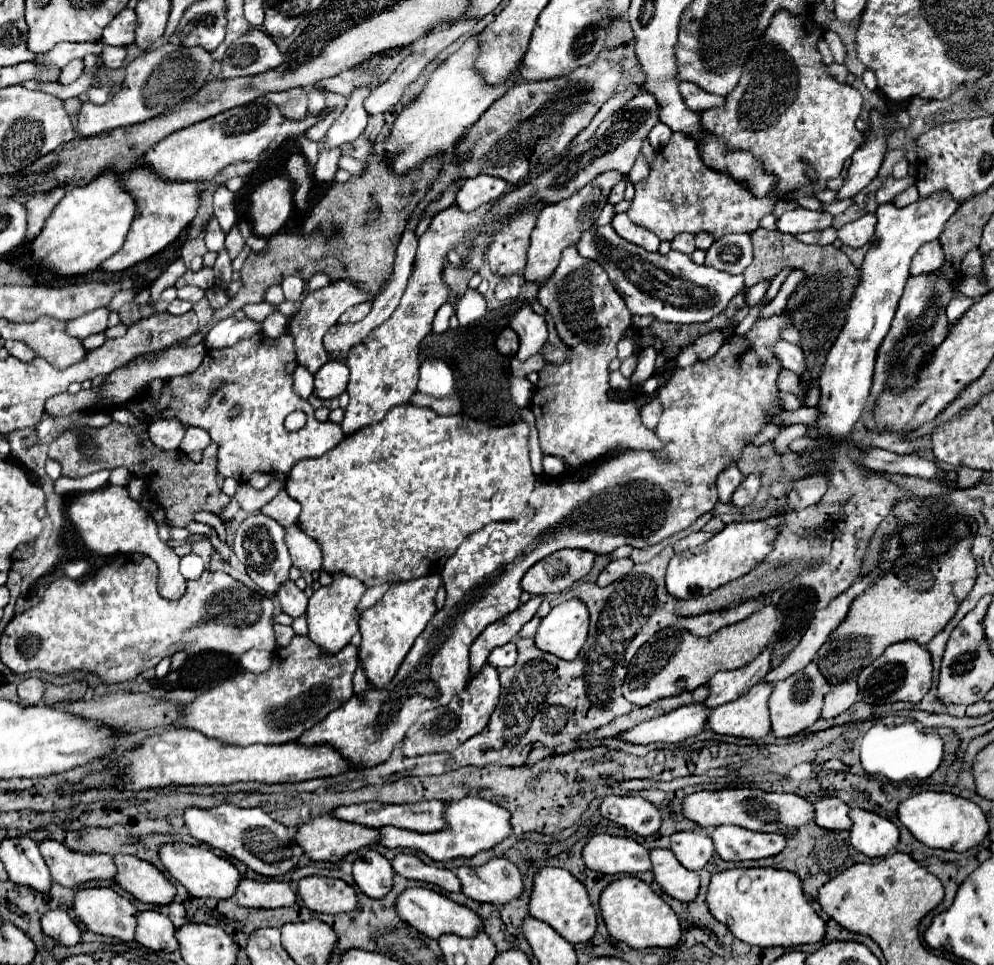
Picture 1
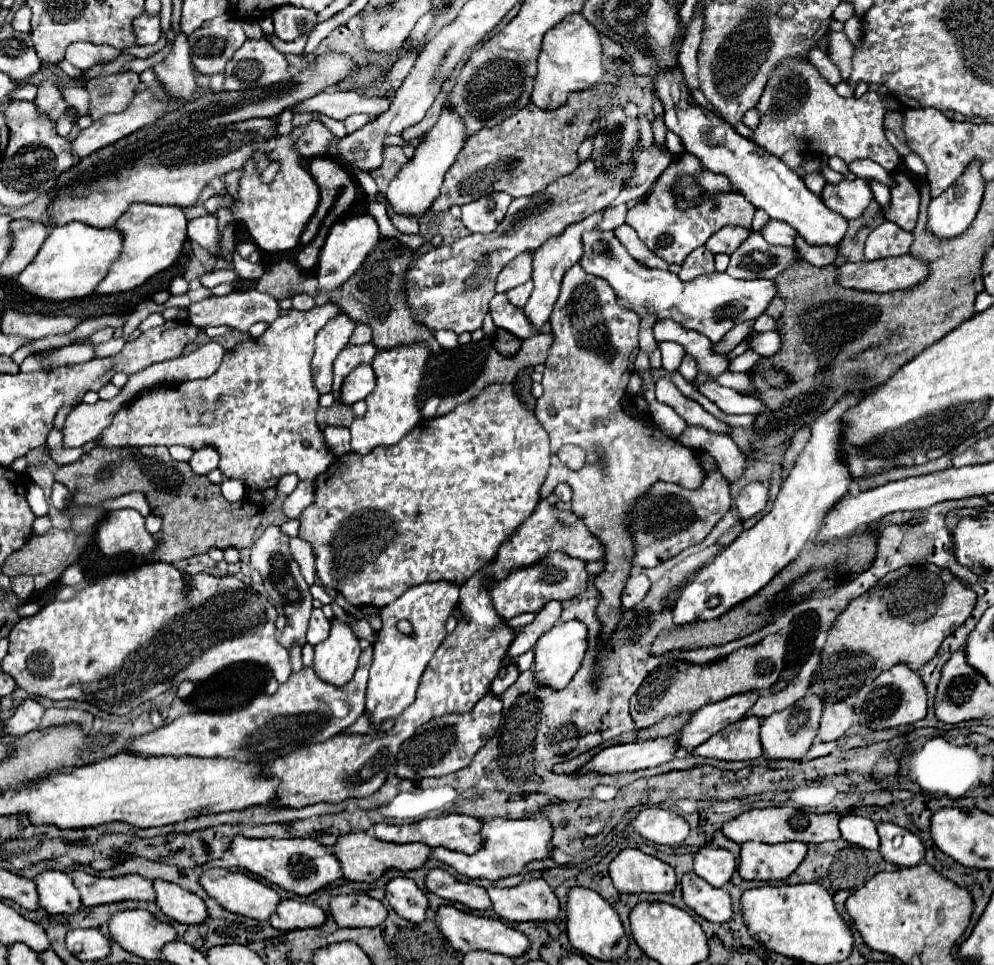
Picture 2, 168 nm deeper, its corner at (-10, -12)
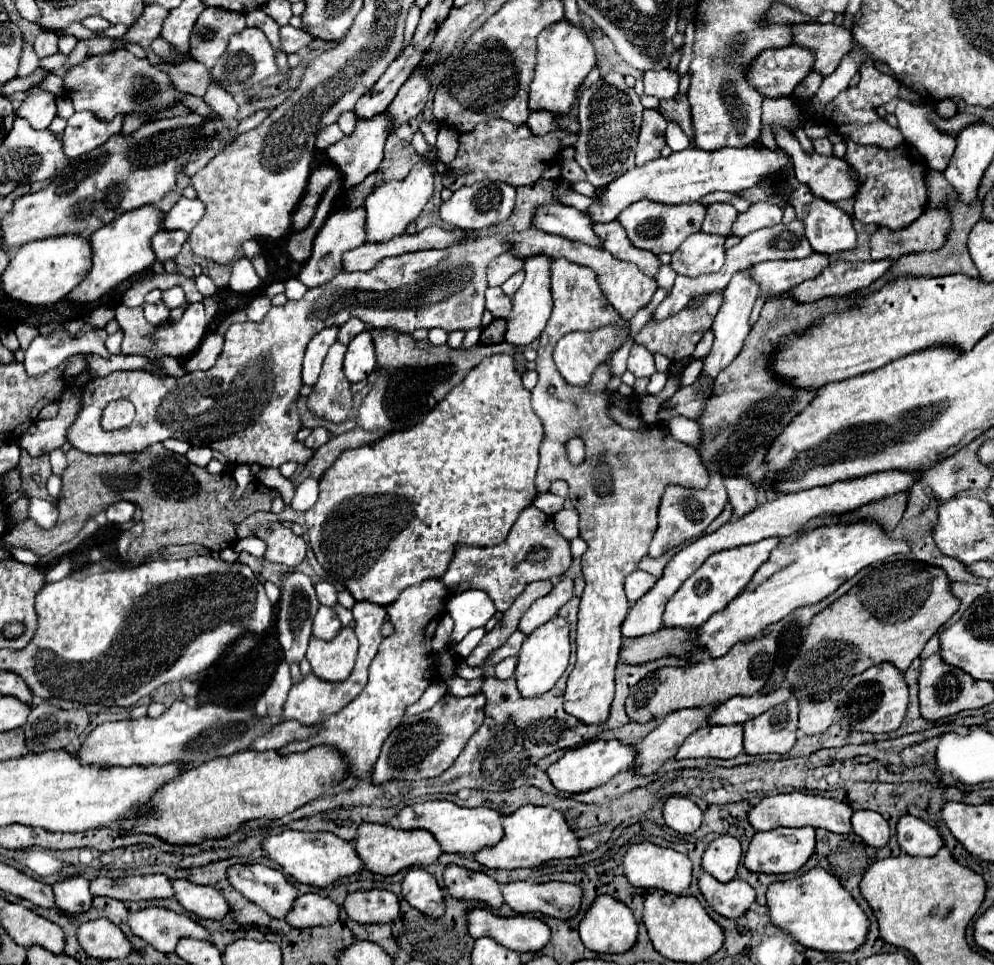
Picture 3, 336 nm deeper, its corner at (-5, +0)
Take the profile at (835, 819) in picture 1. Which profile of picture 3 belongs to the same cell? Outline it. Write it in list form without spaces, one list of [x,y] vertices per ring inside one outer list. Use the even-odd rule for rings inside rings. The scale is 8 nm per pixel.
[[[855,810],[851,816],[851,826],[857,836],[861,836],[869,846],[881,848],[889,842],[889,824],[877,812]]]

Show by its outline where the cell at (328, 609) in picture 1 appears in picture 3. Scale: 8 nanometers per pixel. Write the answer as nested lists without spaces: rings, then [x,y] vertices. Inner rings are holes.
[[[341,628],[335,640],[319,640],[311,638],[307,648],[307,660],[311,664],[313,674],[327,682],[345,680],[357,658],[357,638],[353,628]]]

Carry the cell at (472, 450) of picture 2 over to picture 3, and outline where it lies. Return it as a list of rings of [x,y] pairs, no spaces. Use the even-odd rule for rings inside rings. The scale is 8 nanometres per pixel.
[[[499,354],[499,356],[489,356],[487,360],[481,360],[481,364],[477,364],[467,374],[467,378],[459,386],[455,386],[447,394],[447,398],[441,400],[431,412],[427,412],[427,416],[421,422],[417,422],[413,428],[391,432],[383,436],[381,440],[377,440],[375,444],[365,444],[359,448],[343,450],[339,458],[331,464],[331,468],[327,468],[327,472],[319,480],[319,500],[315,502],[313,508],[305,512],[305,528],[307,528],[309,544],[317,556],[317,562],[323,566],[327,576],[339,586],[347,588],[355,596],[355,600],[369,600],[373,604],[383,604],[383,606],[391,604],[399,596],[399,592],[403,592],[405,588],[421,580],[441,578],[447,572],[457,546],[497,546],[499,542],[507,538],[519,512],[531,506],[533,498],[537,496],[533,480],[535,480],[535,472],[539,464],[539,444],[543,442],[543,434],[545,432],[543,432],[541,420],[531,408],[531,392],[523,388],[521,376],[517,374],[513,366],[513,356]]]

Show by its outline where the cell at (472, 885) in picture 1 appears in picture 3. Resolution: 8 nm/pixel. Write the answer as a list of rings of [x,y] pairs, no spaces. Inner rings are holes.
[[[507,882],[499,884],[505,904],[515,912],[539,912],[551,918],[567,920],[575,916],[581,904],[581,888],[565,882]]]

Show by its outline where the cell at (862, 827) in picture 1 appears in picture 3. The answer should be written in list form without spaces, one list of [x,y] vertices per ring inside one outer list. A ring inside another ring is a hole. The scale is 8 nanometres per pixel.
[[[901,816],[897,820],[897,842],[911,856],[933,856],[943,846],[941,834],[915,816]]]

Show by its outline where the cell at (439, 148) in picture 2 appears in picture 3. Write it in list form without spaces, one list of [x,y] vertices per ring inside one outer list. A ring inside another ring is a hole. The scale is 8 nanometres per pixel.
[[[431,146],[429,152],[427,152],[427,158],[417,162],[411,168],[411,172],[407,174],[407,178],[385,182],[385,184],[377,186],[375,192],[371,192],[371,196],[367,196],[367,200],[365,200],[367,242],[387,242],[393,236],[403,234],[407,224],[413,222],[421,214],[421,210],[425,208],[425,204],[433,196],[433,180],[435,180],[435,172],[437,172],[435,170],[435,162],[437,160],[439,160],[437,148]]]

